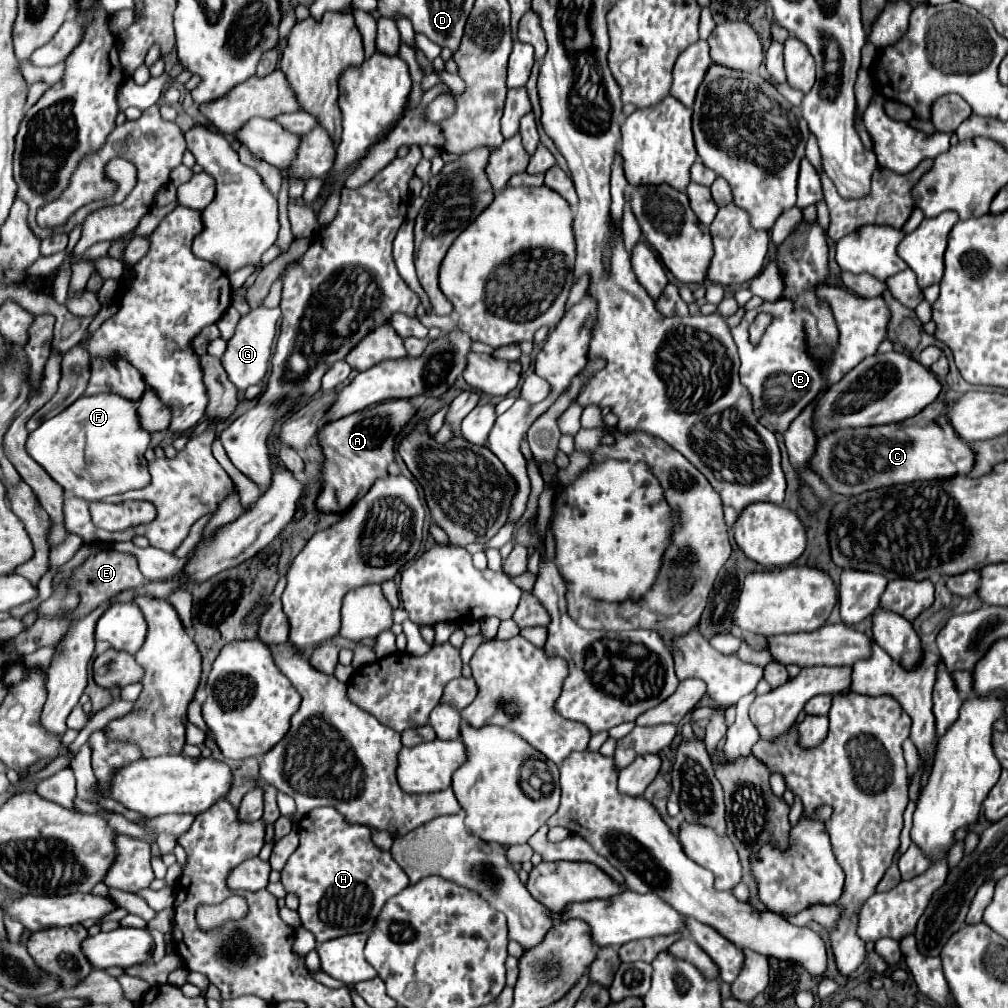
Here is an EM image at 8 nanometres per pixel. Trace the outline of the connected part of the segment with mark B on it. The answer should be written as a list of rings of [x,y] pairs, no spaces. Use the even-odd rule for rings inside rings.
[[[819,283],[815,289],[815,295],[821,301],[827,301],[839,329],[839,343],[831,353],[833,355],[831,359],[819,361],[813,355],[809,355],[809,349],[805,345],[803,321],[797,317],[791,299],[777,299],[773,303],[763,303],[759,309],[747,311],[741,323],[735,329],[731,329],[731,335],[735,339],[735,345],[741,357],[741,369],[739,369],[741,383],[751,393],[753,411],[757,419],[773,433],[785,433],[791,421],[809,403],[813,403],[823,389],[837,383],[863,357],[875,355],[879,343],[887,337],[887,323],[891,319],[891,311],[881,295],[865,299],[855,295],[849,289],[835,287],[829,283]],[[759,313],[769,313],[773,319],[771,319],[771,325],[765,329],[763,337],[759,339],[759,343],[751,345],[749,323],[753,323],[753,319]]]

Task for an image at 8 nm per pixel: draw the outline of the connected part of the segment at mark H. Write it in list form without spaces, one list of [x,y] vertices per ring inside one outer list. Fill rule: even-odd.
[[[317,807],[309,811],[297,823],[297,831],[299,847],[281,871],[281,881],[285,885],[285,891],[293,891],[299,897],[297,911],[301,915],[303,927],[307,927],[319,943],[349,933],[369,933],[387,899],[401,893],[409,885],[405,871],[391,859],[389,851],[375,847],[375,843],[371,841],[371,831],[367,827],[349,823],[339,811],[335,811],[335,807]]]

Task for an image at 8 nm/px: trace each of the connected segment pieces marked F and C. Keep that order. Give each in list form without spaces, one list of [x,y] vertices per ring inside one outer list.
[[[115,393],[79,397],[59,415],[39,425],[25,443],[27,453],[67,491],[87,501],[145,487],[149,471],[145,451],[151,435],[139,427],[137,407]]]
[[[931,403],[919,415],[899,423],[839,429],[817,441],[811,469],[839,495],[859,495],[887,483],[913,483],[919,479],[949,479],[951,475],[969,473],[975,455],[955,431],[951,431],[945,415],[945,403]]]

